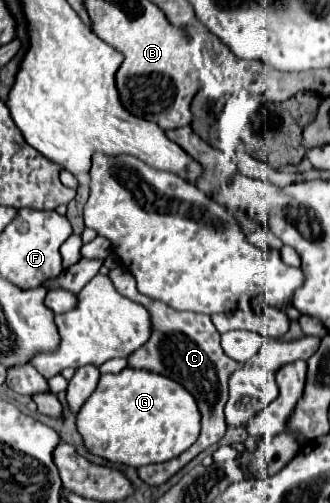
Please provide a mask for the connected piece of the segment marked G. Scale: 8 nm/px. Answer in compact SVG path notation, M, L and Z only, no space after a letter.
M123 368L117 374L103 374L99 380L99 386L89 396L89 400L81 406L77 414L77 428L85 440L85 446L111 462L127 464L127 466L143 466L143 464L155 464L155 462L167 462L181 452L185 452L199 436L199 410L195 404L195 398L177 382L171 378L165 378L155 372L147 370L133 370Z

